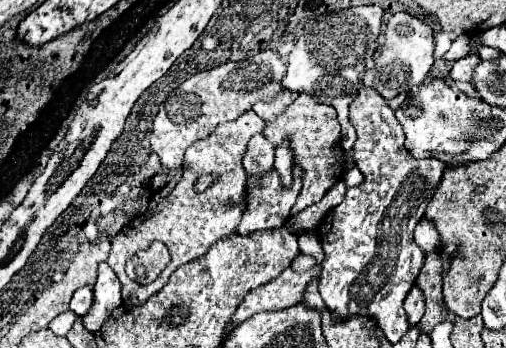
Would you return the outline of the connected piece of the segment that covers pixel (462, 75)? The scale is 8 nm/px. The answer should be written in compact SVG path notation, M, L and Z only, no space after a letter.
M479 55L463 57L463 59L455 61L455 65L453 65L451 73L449 73L449 79L471 83L471 81L473 81L473 71L475 71L475 67L479 67L481 63L483 63L483 59L481 59Z

